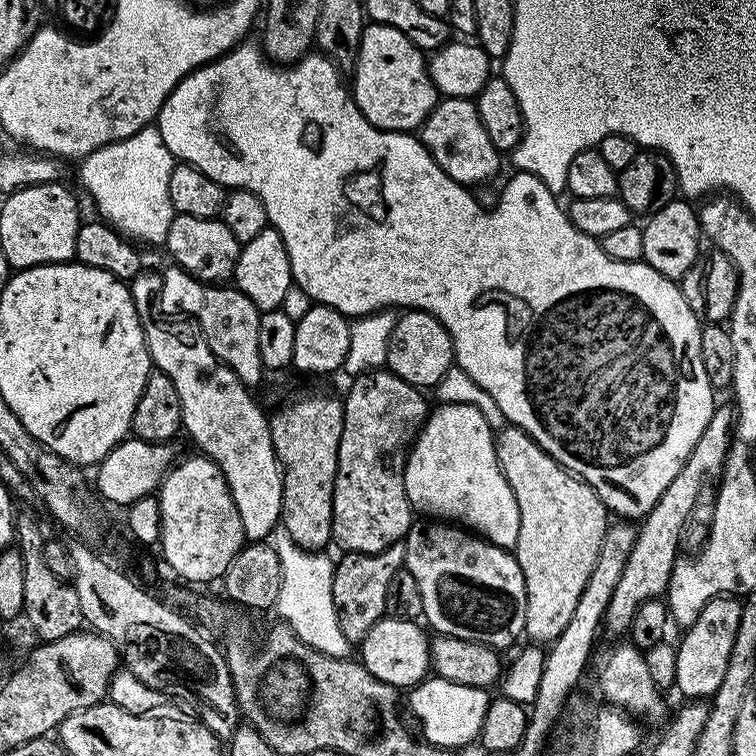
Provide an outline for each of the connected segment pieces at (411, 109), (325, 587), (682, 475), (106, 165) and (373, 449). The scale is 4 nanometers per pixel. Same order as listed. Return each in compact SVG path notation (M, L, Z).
M365 23L360 49L356 55L356 62L352 80L350 76L350 91L352 99L356 101L358 110L376 128L384 132L407 132L419 129L424 119L433 112L438 103L438 93L431 76L428 75L429 61L425 53L420 51L402 30L394 30L394 26Z
M286 534L275 537L274 547L282 562L282 590L275 606L275 611L280 612L279 619L301 638L324 636L322 650L330 658L349 659L353 655L354 644L346 638L346 634L342 634L342 626L338 626L338 614L332 593L333 561L328 561L327 555L319 552L302 550Z
M717 407L710 422L706 422L706 430L702 430L702 438L698 438L694 450L690 450L690 458L686 458L682 470L674 474L674 482L670 482L670 486L662 490L658 502L643 517L634 550L630 550L626 570L622 570L622 579L618 582L614 598L610 598L610 606L604 615L605 629L627 633L631 629L634 614L638 614L638 606L642 606L644 602L659 600L667 593L672 568L682 552L680 532L691 516L692 507L698 501L698 492L703 484L715 481L723 473L724 464L728 461L728 451L732 447L733 431L733 409Z
M149 126L83 157L79 161L80 184L96 203L101 212L97 213L117 232L141 245L163 246L166 234L170 234L170 222L178 215L170 206L170 174L177 163L176 157L166 150L159 127Z
M387 370L365 371L351 383L348 396L343 397L344 425L332 495L332 544L340 547L339 551L344 554L378 554L385 552L391 544L401 543L414 523L414 509L406 498L404 471L408 451L428 420L430 403L421 389L410 386L410 382L402 382L402 378Z

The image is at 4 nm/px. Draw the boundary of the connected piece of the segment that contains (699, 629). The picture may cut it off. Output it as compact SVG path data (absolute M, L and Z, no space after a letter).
M716 596L710 602L704 604L698 614L698 618L683 633L684 638L677 643L676 653L678 654L676 687L677 693L686 696L688 700L706 700L716 692L721 685L721 678L729 666L730 654L733 653L734 639L738 634L738 627L741 621L743 603L734 596Z

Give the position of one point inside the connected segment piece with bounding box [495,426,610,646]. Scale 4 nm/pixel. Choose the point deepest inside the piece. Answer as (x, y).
(562, 522)

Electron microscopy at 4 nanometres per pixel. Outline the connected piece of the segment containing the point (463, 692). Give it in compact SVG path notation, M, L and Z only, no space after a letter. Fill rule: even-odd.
M437 675L421 680L407 696L409 706L424 728L423 739L439 748L453 750L459 750L470 743L474 744L479 739L486 710L491 704L489 689L462 686L458 682L450 682Z

